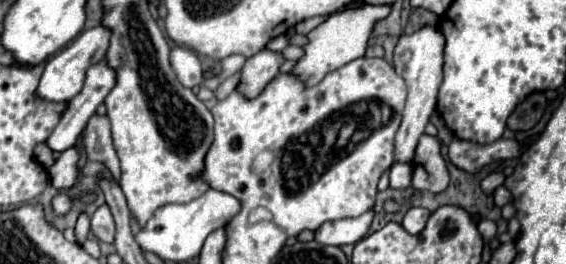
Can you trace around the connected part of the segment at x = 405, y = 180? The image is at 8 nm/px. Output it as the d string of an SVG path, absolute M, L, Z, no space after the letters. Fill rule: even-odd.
M395 162L391 166L391 174L389 174L389 186L391 188L397 188L397 190L409 188L411 186L411 180L413 180L413 168L409 164Z

